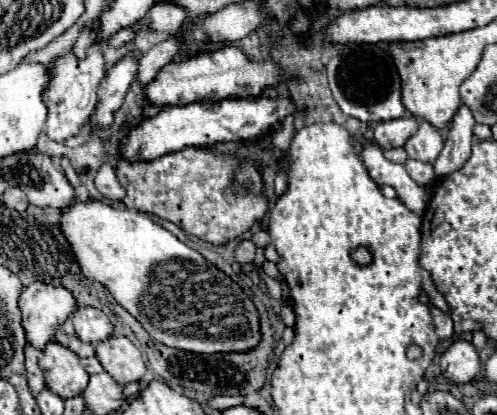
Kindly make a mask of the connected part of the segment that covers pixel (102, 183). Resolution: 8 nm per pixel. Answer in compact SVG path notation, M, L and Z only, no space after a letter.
M102 164L102 168L96 174L96 188L102 196L106 196L112 202L120 202L126 196L126 190L120 186L116 172L110 164Z

